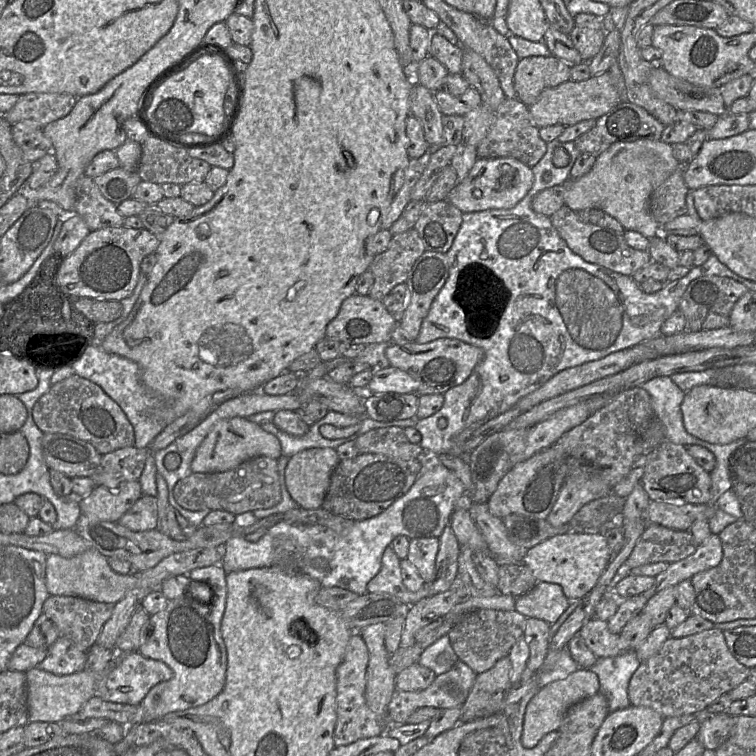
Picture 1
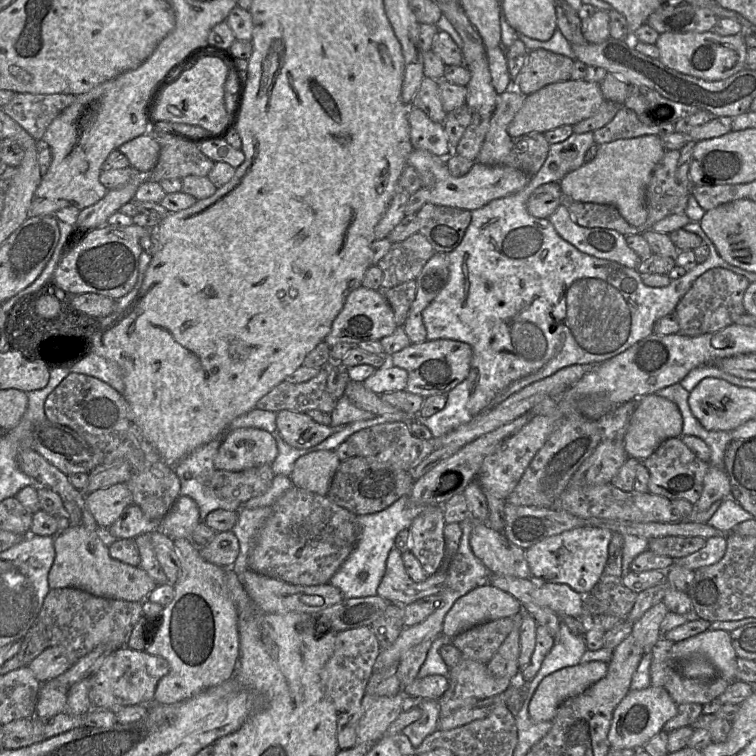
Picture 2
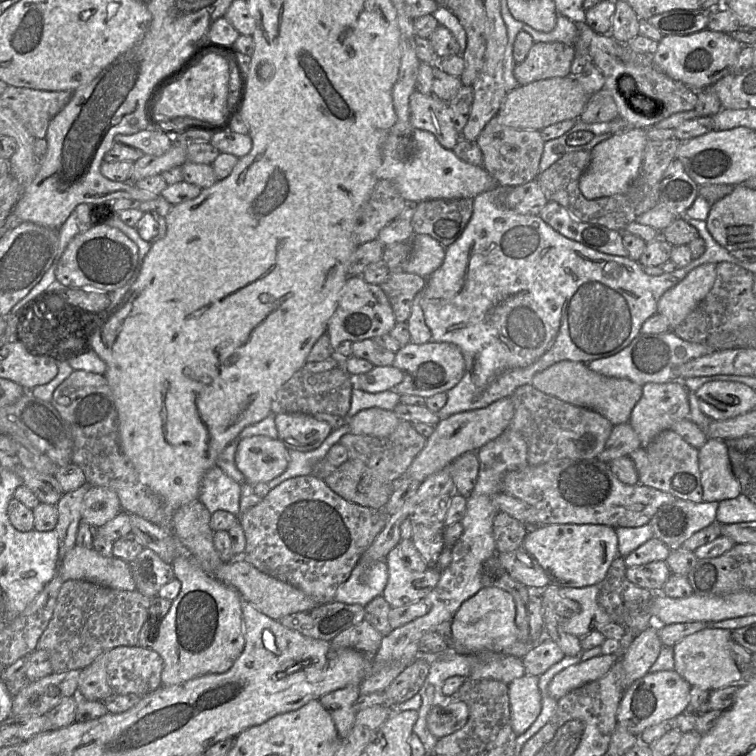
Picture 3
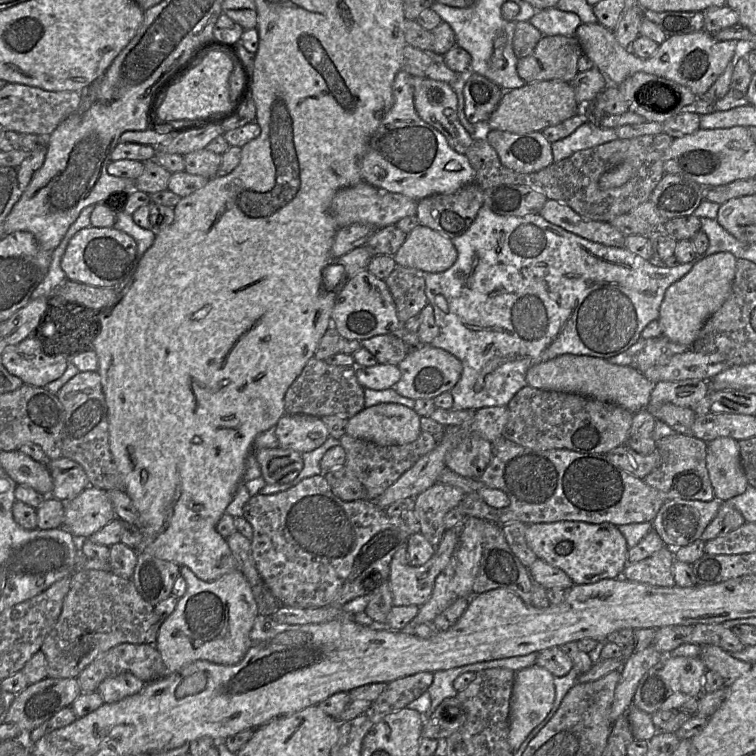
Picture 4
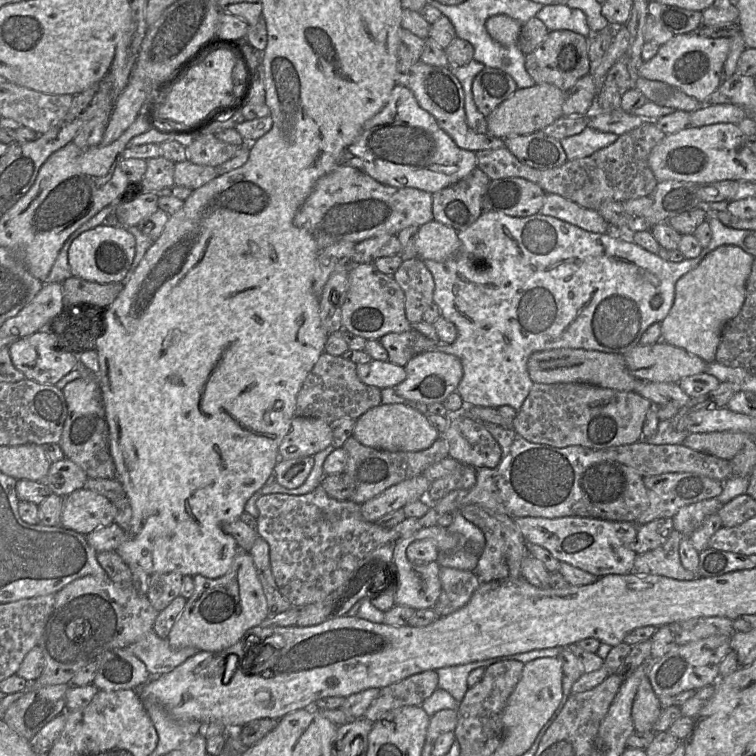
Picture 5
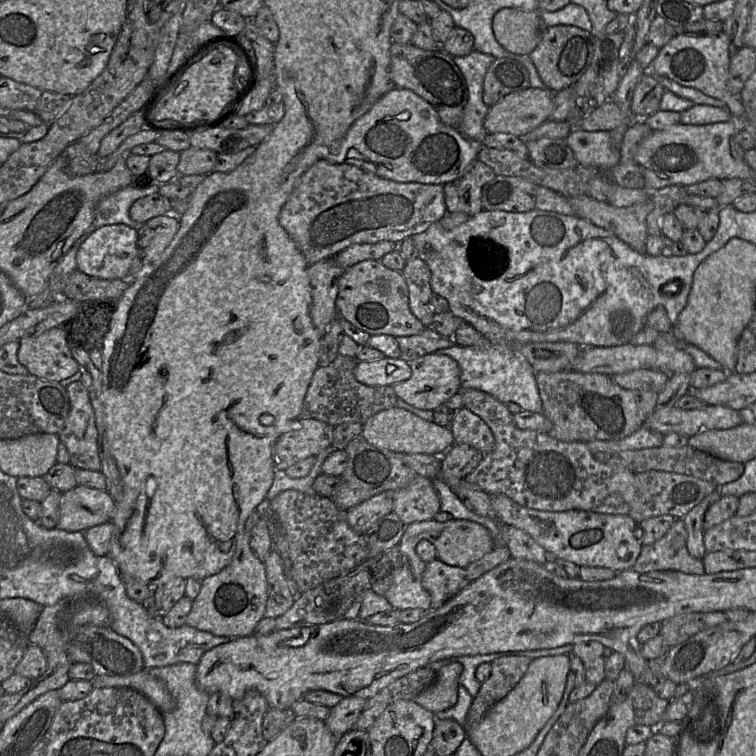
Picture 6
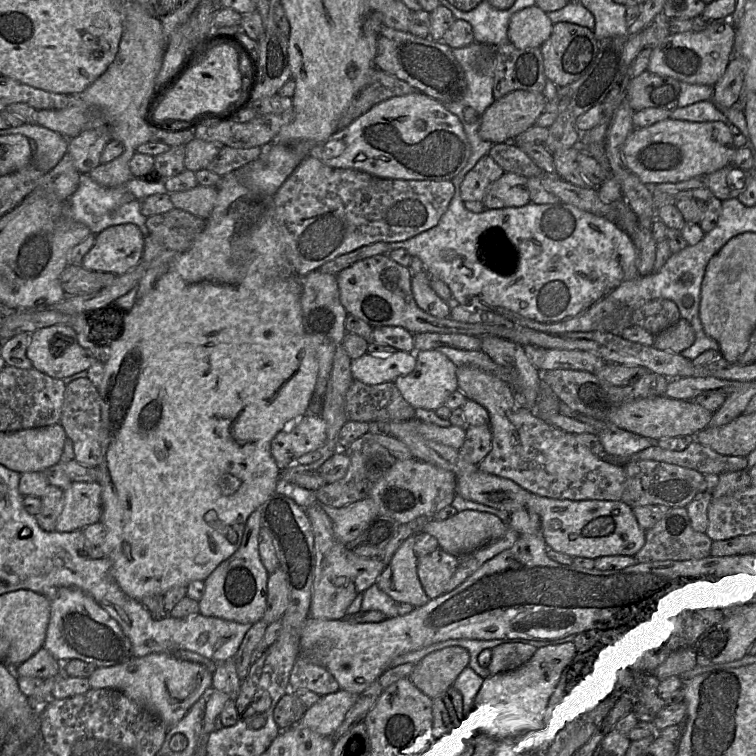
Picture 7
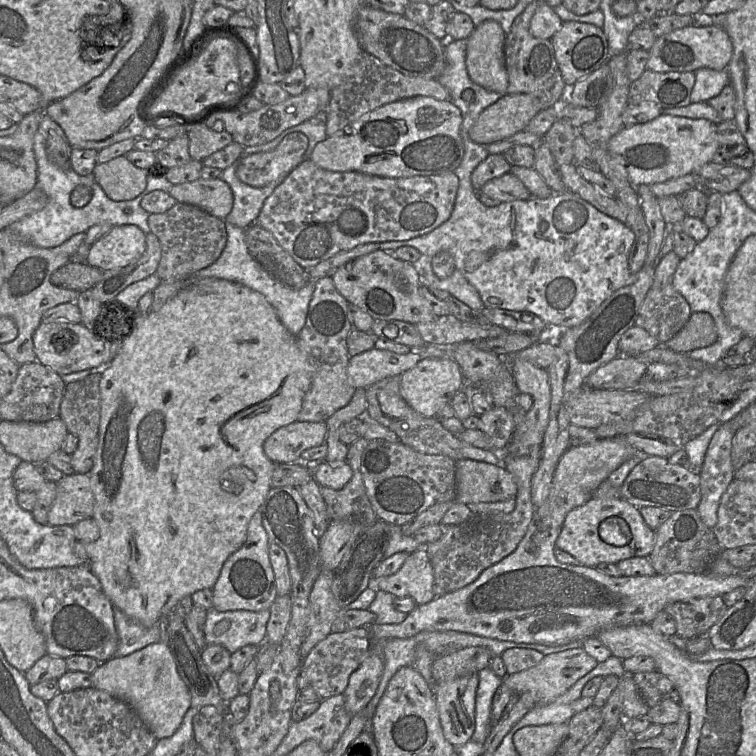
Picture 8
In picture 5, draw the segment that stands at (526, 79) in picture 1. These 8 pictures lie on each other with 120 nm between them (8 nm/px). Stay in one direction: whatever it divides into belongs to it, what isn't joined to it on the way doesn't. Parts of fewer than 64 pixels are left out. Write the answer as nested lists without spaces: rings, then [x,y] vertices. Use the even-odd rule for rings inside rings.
[[[569,30],[549,32],[533,52],[525,55],[525,69],[535,84],[553,85],[565,92],[589,74],[588,39]]]

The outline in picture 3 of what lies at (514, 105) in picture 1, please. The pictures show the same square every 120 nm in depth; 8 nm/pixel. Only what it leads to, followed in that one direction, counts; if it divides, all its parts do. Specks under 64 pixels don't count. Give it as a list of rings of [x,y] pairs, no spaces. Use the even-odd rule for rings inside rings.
[[[495,116],[478,136],[477,144],[483,154],[483,168],[500,186],[518,186],[536,179],[540,173],[545,144],[540,131],[512,129],[502,125]]]

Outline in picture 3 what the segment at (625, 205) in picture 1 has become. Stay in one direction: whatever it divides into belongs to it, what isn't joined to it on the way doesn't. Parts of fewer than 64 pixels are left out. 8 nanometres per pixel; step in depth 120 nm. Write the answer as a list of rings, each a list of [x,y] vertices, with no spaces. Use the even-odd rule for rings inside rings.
[[[633,128],[597,144],[591,150],[590,164],[579,179],[582,195],[588,200],[594,200],[625,192],[640,173],[648,141],[646,130]]]

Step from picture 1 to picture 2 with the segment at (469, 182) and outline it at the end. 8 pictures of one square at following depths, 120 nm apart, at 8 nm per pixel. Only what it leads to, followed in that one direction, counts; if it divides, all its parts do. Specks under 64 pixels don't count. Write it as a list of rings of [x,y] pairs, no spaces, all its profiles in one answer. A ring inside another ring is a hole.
[[[414,149],[408,157],[408,164],[413,166],[420,178],[421,189],[426,191],[426,203],[431,203],[441,206],[450,206],[455,208],[461,208],[469,211],[479,209],[490,201],[506,197],[514,194],[524,188],[529,181],[531,175],[527,175],[524,172],[509,166],[490,166],[474,162],[471,169],[461,177],[453,177],[446,165],[447,159],[440,158],[428,151]]]

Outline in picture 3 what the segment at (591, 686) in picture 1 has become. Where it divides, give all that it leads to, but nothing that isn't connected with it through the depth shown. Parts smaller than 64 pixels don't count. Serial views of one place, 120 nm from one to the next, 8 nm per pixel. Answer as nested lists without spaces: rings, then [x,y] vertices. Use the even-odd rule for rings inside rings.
[[[600,655],[569,666],[553,677],[548,692],[558,701],[572,690],[603,677],[617,661],[617,655]]]

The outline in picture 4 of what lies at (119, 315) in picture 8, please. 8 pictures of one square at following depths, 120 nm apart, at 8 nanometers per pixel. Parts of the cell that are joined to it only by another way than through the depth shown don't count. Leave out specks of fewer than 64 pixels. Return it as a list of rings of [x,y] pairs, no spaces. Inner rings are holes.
[[[59,294],[48,297],[48,307],[35,335],[41,340],[43,350],[48,356],[63,355],[66,358],[94,350],[94,339],[100,332],[99,312],[67,301]]]

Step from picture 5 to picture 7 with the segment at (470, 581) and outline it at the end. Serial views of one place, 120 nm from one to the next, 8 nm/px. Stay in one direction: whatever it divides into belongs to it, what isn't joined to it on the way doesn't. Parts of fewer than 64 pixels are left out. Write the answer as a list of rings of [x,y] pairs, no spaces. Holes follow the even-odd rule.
[[[439,547],[418,558],[418,575],[432,602],[449,594],[449,583],[458,564],[458,556],[451,555]]]

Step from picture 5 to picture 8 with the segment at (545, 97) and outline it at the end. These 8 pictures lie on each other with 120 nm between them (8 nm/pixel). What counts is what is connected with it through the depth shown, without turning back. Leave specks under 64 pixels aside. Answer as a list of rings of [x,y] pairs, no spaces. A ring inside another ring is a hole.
[[[505,94],[484,109],[469,136],[477,144],[487,146],[523,131],[541,111],[538,98],[529,94]]]

